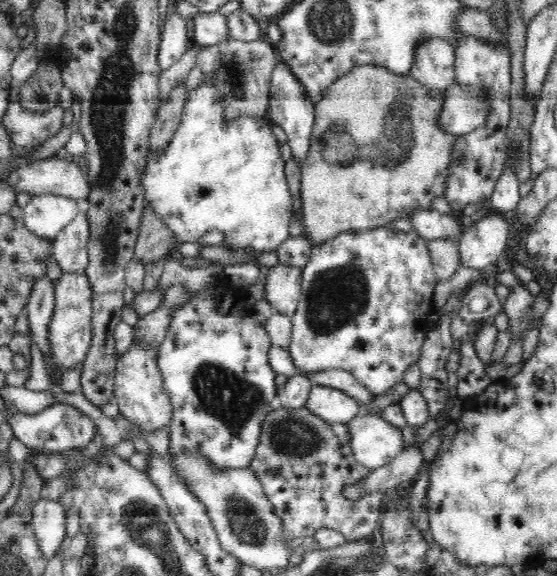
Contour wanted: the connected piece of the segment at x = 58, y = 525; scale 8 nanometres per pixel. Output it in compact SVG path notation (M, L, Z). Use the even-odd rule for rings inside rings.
M40 500L30 514L34 538L47 560L60 550L66 533L66 512L59 500Z

